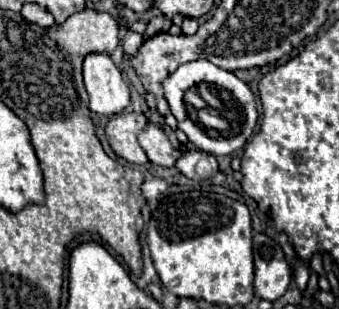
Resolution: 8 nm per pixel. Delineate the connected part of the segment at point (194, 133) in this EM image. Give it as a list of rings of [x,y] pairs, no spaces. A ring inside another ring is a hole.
[[[190,61],[180,65],[166,81],[164,81],[164,95],[166,101],[170,105],[172,115],[178,121],[178,129],[182,129],[186,133],[186,137],[200,149],[206,153],[212,153],[216,157],[220,155],[232,155],[238,149],[242,149],[246,145],[246,141],[252,137],[256,123],[258,123],[258,107],[256,107],[256,99],[254,93],[250,91],[250,87],[240,81],[234,73],[220,69],[216,65],[212,65],[210,61]],[[188,95],[208,95],[208,103],[202,101],[200,97],[196,99],[196,103],[192,103],[188,99]],[[222,99],[228,99],[228,103],[224,103]],[[198,109],[206,109],[210,115],[214,117],[222,117],[224,113],[230,113],[230,121],[224,121],[226,125],[214,125],[214,127],[206,127],[200,117],[198,117]]]

